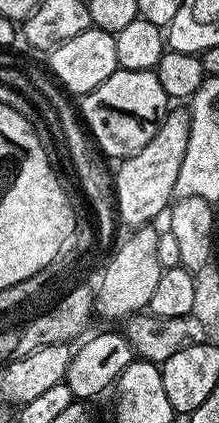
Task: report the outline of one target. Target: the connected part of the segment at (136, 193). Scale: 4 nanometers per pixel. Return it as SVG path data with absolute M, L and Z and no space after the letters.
M173 108L167 112L152 141L136 154L119 162L115 170L115 210L119 220L137 229L147 226L161 212L169 208L174 197L176 177L179 176L180 165L187 151L190 136L190 113L187 108Z

